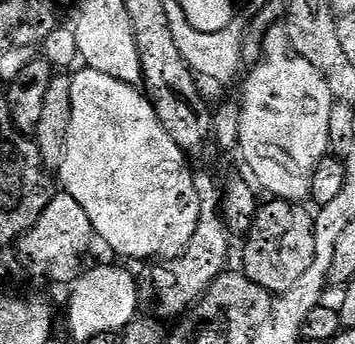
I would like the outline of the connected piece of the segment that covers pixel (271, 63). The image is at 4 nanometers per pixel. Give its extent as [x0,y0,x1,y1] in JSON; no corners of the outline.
[238,30,334,202]

